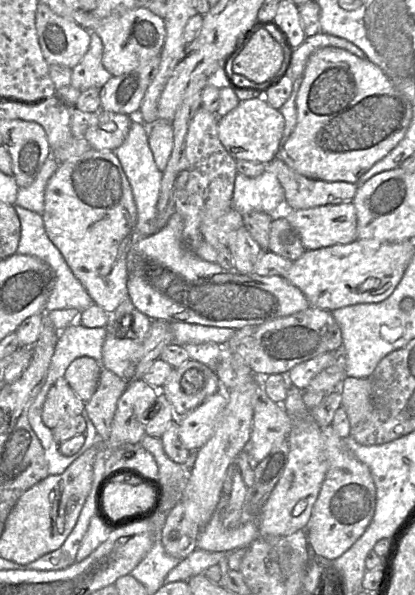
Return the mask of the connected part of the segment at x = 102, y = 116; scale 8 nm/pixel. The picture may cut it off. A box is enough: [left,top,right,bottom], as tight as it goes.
[84,109,136,150]

